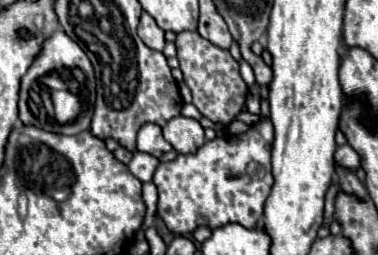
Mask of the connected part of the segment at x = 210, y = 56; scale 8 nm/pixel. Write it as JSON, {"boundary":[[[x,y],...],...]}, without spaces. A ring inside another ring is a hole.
{"boundary":[[[199,32],[177,34],[175,46],[177,46],[177,58],[181,62],[183,80],[193,94],[193,104],[197,106],[197,110],[215,124],[229,124],[231,120],[235,120],[235,116],[245,106],[247,84],[243,82],[239,74],[239,64],[229,54],[229,50],[223,50],[211,44],[209,40],[201,38]]]}

